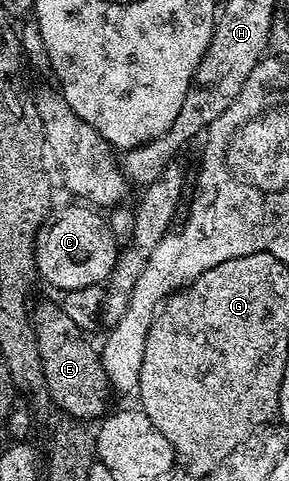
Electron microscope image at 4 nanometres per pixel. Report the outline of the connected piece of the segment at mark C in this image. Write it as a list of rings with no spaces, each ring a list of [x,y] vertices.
[[[77,206],[81,207],[56,212],[36,237],[37,274],[61,293],[104,284],[116,267],[119,252],[119,240],[112,235],[108,218],[92,206]]]

